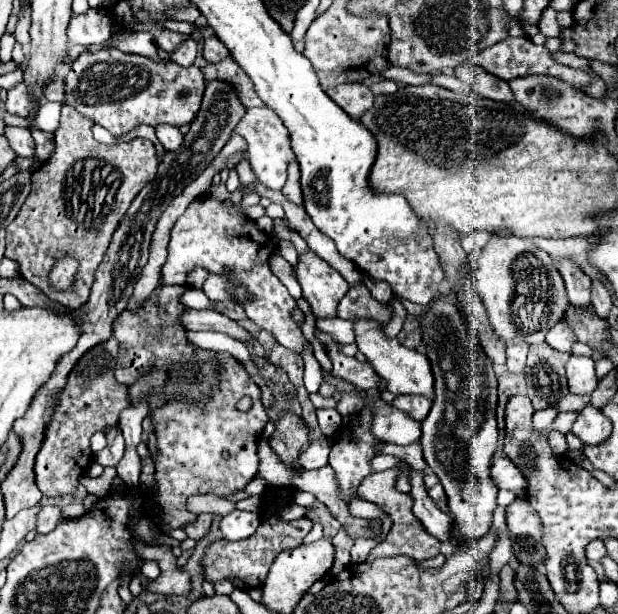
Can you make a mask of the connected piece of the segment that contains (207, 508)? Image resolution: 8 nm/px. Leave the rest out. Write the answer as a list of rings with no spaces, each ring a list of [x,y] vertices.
[[[195,495],[195,499],[191,499],[191,503],[187,503],[187,509],[193,509],[197,513],[217,513],[217,515],[227,515],[231,509],[235,509],[235,505],[223,497],[215,497],[215,495]]]

